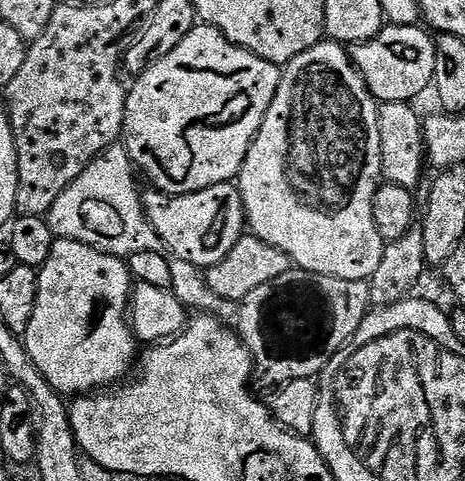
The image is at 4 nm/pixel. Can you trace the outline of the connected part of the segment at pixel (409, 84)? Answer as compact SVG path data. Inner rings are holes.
M386 25L374 39L353 44L349 48L351 59L379 104L413 104L417 95L431 90L436 73L438 44L429 30L421 31L420 28L422 27L418 25L413 27Z

